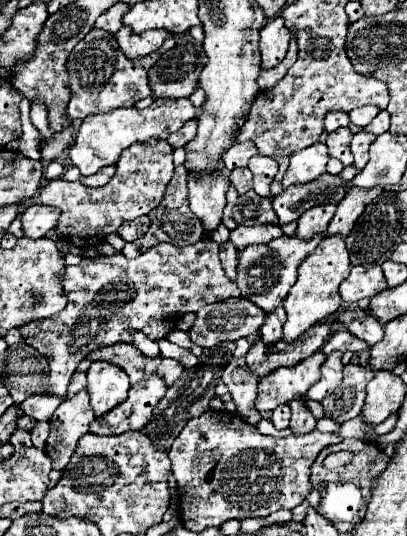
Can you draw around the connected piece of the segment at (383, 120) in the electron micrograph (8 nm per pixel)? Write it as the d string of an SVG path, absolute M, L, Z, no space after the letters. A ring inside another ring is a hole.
M380 111L380 113L372 119L372 123L366 125L366 127L362 127L362 129L364 129L364 131L370 131L370 133L374 133L374 135L382 135L382 133L388 131L388 127L390 127L390 113L388 113L388 111Z

